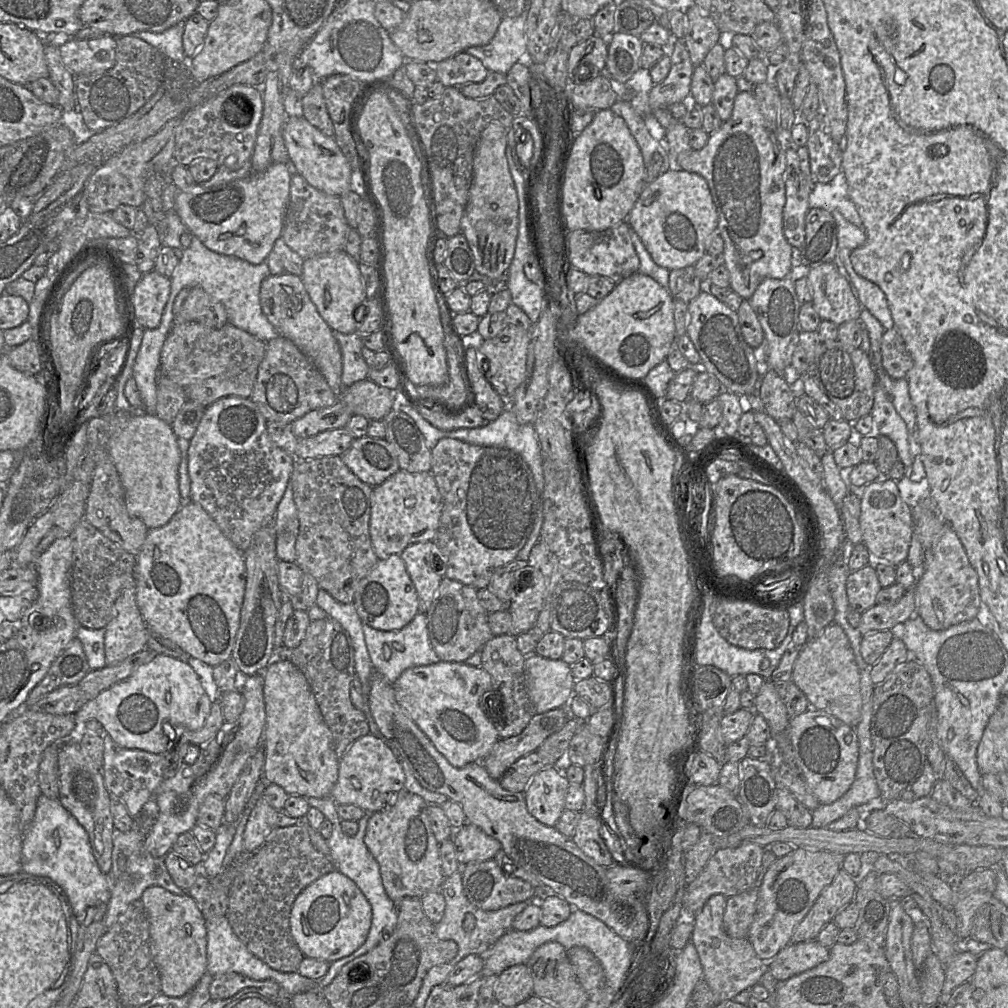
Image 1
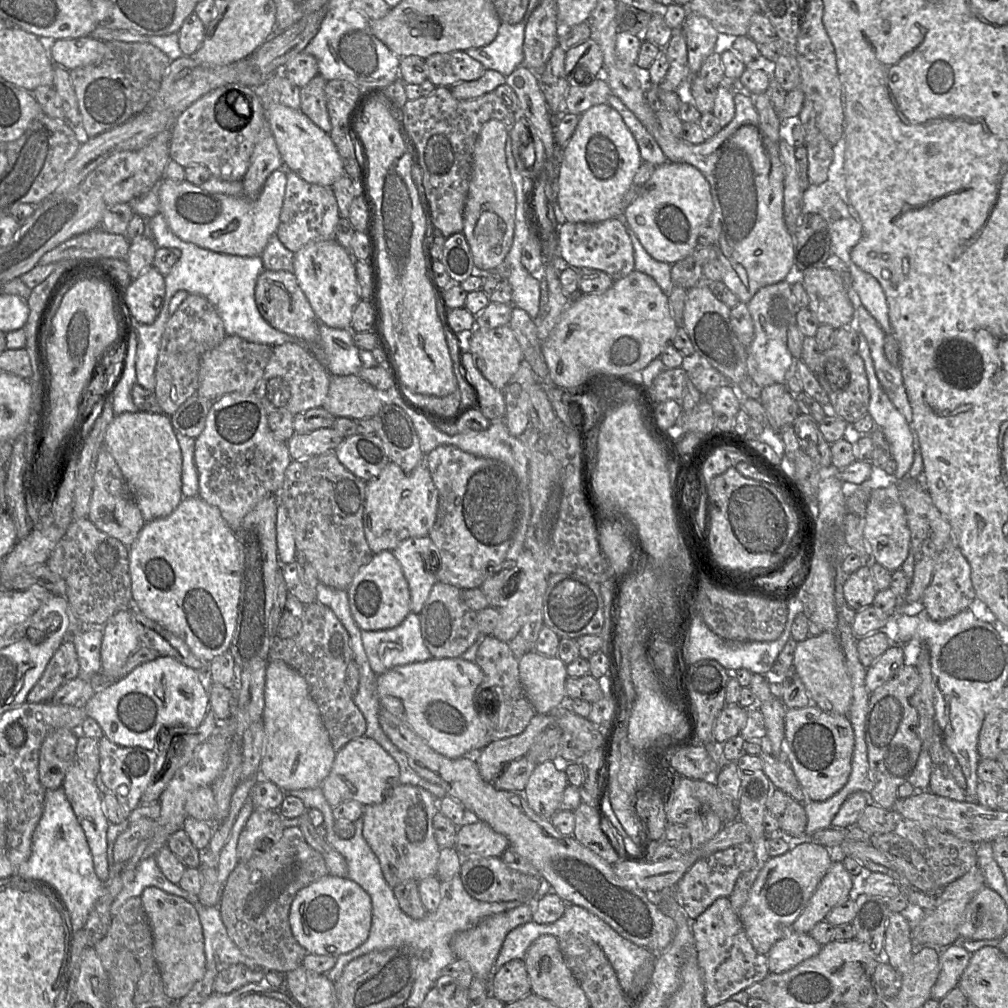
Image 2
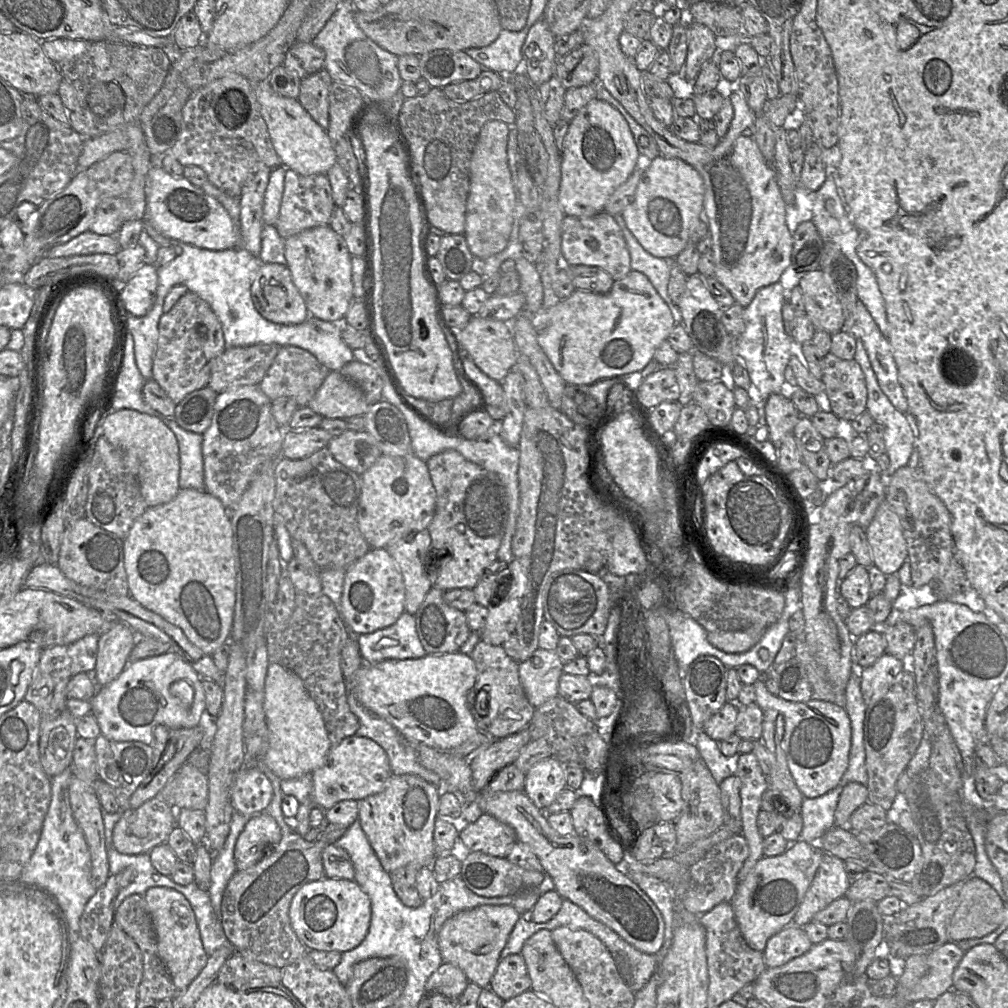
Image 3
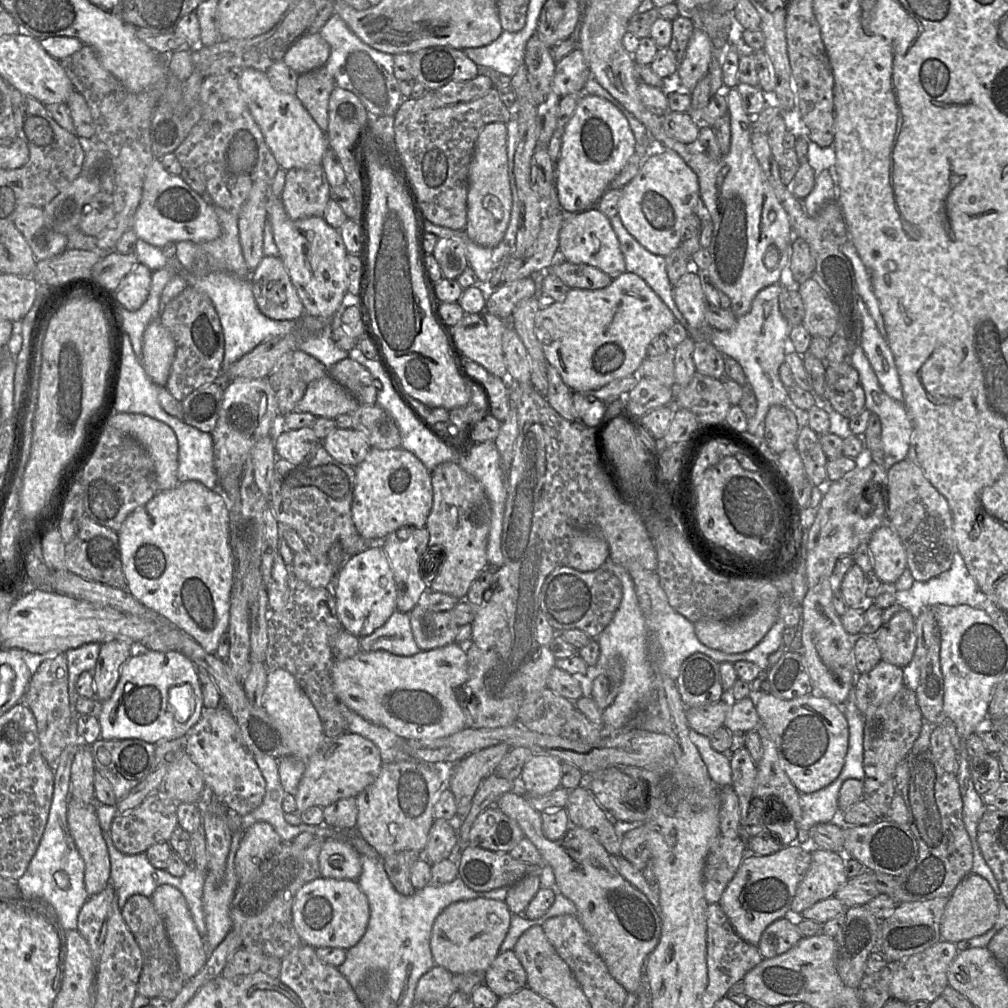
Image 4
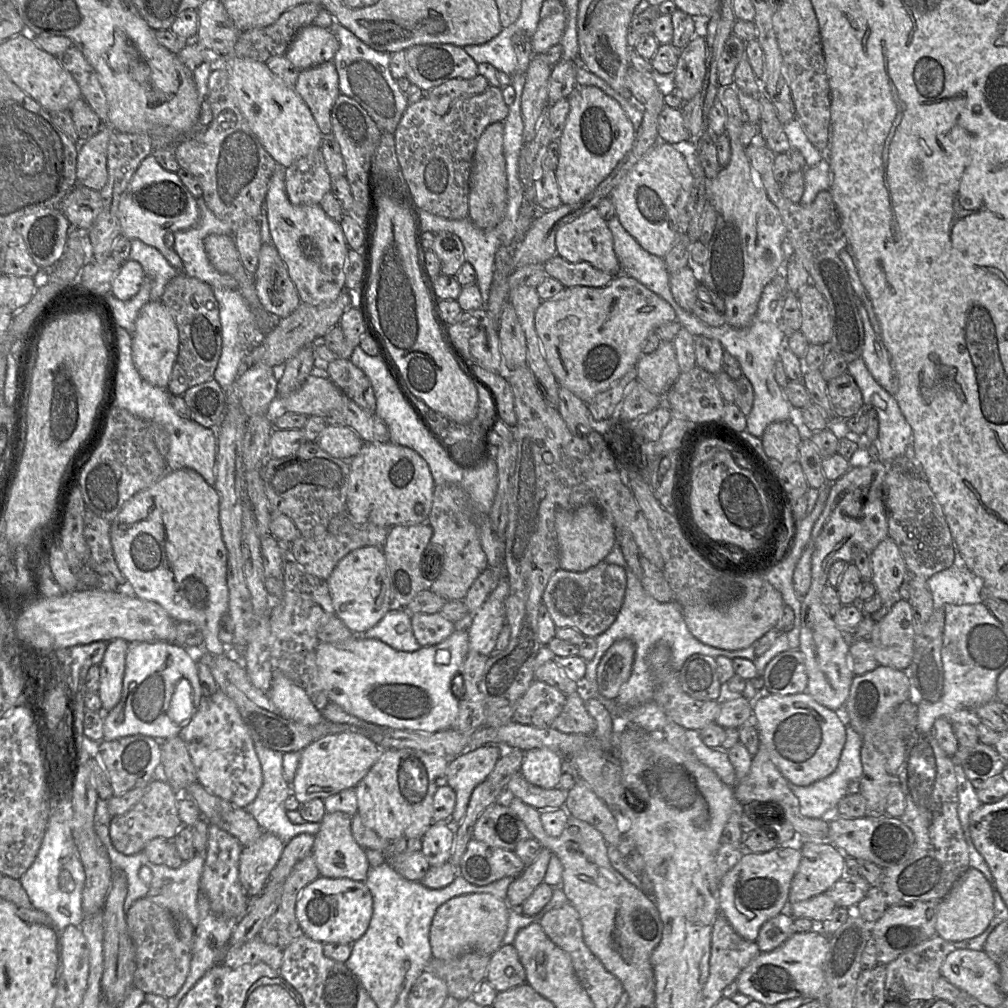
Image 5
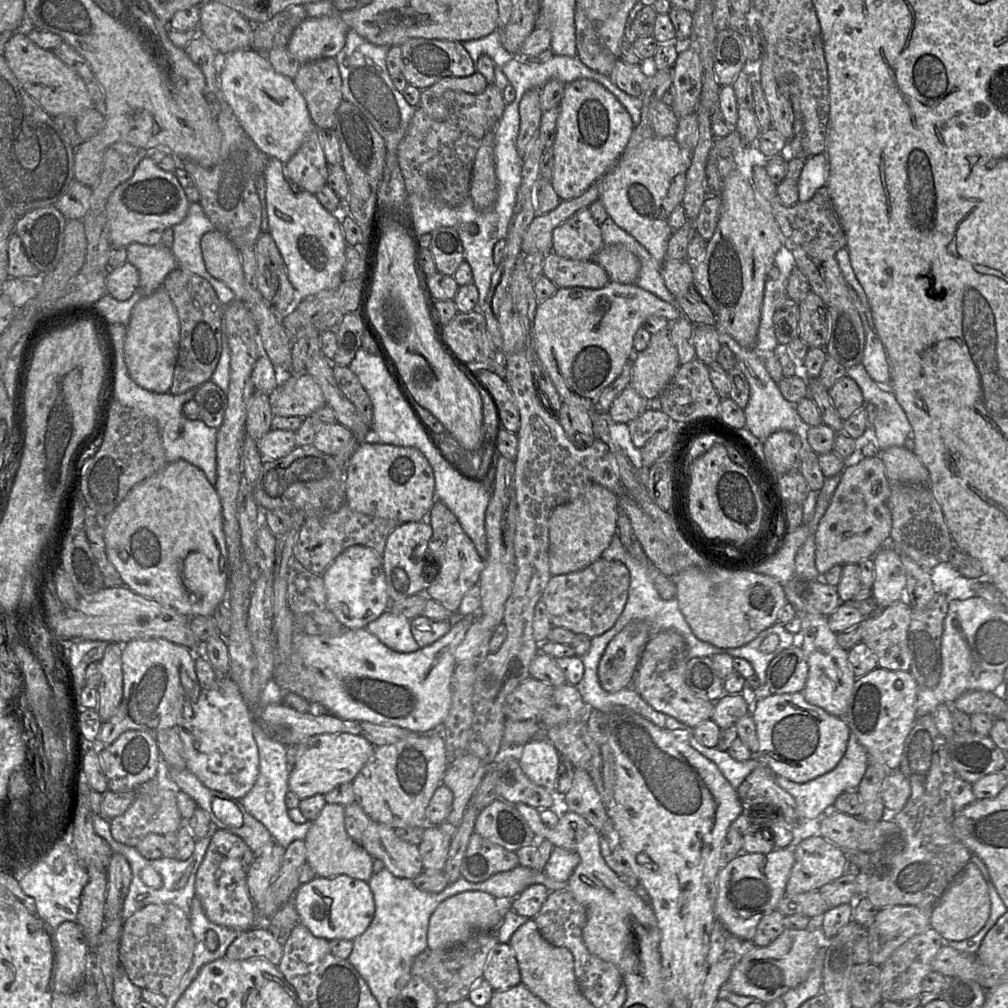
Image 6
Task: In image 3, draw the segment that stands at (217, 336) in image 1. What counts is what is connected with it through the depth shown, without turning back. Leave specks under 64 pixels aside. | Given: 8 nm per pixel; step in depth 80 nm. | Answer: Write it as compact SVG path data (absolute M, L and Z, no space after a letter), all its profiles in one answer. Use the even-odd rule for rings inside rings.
M277 344L226 348L214 361L208 387L217 393L244 385L259 385L279 350Z

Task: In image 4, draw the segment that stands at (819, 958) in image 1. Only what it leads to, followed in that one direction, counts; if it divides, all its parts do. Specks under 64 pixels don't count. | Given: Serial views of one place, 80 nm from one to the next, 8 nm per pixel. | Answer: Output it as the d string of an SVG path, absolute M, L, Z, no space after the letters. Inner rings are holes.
M781 918L763 931L758 949L763 959L774 958L796 946L801 938L798 925L786 918Z

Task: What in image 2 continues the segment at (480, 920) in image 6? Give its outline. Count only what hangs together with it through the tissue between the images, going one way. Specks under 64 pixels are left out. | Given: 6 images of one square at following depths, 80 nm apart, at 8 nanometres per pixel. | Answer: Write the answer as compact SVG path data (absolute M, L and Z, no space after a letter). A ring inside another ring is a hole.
M533 903L521 904L512 910L490 915L476 926L456 933L450 941L456 959L465 960L470 965L475 979L489 980L494 972L494 963L506 935L514 928L531 921L533 911Z

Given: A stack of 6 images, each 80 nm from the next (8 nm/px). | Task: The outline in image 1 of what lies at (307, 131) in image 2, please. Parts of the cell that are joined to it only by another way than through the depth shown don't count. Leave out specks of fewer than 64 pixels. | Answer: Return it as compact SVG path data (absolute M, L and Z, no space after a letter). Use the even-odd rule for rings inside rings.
M288 117L283 126L283 139L288 152L288 164L317 190L341 196L352 190L353 169L333 137L324 135L304 117Z

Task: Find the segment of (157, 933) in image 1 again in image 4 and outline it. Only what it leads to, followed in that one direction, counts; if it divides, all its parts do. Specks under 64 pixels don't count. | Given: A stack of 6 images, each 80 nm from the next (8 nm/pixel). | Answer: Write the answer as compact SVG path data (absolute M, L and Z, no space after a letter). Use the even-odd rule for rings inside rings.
M167 884L158 886L150 897L156 911L162 917L168 938L175 951L180 973L184 981L190 980L200 972L208 956L183 894Z

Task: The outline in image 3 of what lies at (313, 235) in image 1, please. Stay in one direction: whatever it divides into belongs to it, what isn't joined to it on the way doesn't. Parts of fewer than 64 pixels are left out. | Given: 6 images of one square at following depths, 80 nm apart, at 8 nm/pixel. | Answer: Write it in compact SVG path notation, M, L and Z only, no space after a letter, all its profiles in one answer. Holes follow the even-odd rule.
M286 169L279 216L275 223L282 239L285 240L310 228L329 226L334 208L332 188L326 174L304 176L291 169Z

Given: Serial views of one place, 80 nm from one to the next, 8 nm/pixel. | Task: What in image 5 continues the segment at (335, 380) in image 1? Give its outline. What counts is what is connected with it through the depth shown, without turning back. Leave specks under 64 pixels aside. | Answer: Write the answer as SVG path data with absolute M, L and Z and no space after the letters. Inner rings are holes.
M272 243L261 245L253 282L261 304L277 319L290 315L301 302L287 268Z

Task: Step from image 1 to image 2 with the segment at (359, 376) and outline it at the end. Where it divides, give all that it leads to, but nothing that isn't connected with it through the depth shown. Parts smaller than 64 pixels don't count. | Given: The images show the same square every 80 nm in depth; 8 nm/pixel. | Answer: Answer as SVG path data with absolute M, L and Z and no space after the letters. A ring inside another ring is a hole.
M319 326L317 346L309 350L327 368L331 375L358 375L363 367L360 349L353 340L353 331Z

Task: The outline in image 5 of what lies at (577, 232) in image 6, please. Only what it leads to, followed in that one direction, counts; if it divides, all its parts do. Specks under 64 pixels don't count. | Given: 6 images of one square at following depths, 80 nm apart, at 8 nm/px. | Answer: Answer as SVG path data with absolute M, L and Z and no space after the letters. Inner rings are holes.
M596 207L560 227L556 233L555 244L557 255L570 263L588 262L613 277L623 275L614 251L612 232Z

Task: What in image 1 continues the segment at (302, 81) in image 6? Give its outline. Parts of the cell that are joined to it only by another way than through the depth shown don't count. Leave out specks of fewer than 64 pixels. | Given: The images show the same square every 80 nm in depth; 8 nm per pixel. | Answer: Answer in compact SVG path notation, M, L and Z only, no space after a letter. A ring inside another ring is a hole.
M316 81L302 97L303 117L324 135L333 137L334 126L323 98L321 81Z

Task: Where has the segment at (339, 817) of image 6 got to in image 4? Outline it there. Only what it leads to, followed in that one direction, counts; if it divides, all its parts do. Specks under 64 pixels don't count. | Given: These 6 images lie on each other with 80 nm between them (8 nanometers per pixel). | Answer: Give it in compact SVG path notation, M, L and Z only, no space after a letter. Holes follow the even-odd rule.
M339 832L332 838L326 838L319 853L319 868L321 877L337 880L357 881L361 874L360 855L348 842L347 837L339 837Z

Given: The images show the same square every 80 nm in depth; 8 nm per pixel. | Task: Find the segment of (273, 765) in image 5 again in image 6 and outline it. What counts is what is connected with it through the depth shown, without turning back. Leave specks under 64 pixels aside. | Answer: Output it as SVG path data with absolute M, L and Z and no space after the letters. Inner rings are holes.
M255 717L253 723L253 736L258 749L259 773L252 789L240 801L247 812L265 826L274 841L286 849L293 841L304 840L311 826L311 822L307 821L304 824L297 824L288 816L288 808L285 803L286 794L290 791L288 785L290 767L288 766L286 757L287 746L268 738L255 721Z

